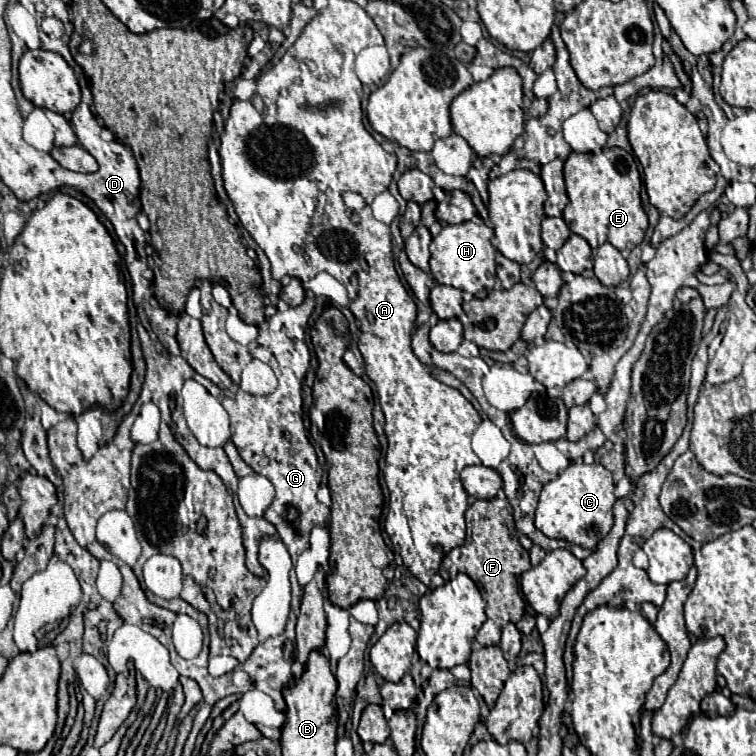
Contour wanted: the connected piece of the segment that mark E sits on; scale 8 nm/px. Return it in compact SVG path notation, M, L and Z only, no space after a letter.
M603 148L601 154L571 152L563 164L563 176L569 196L563 218L573 234L583 236L592 249L611 242L617 250L631 250L643 240L647 230L647 214L639 196L643 180L629 152L623 148Z

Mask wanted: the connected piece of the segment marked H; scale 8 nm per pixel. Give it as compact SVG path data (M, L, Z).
M463 222L457 226L443 226L443 230L433 238L429 250L429 268L433 278L439 284L447 284L453 288L459 288L463 292L469 292L477 298L487 296L487 292L493 290L495 284L495 246L491 244L493 230L485 224L475 222Z

